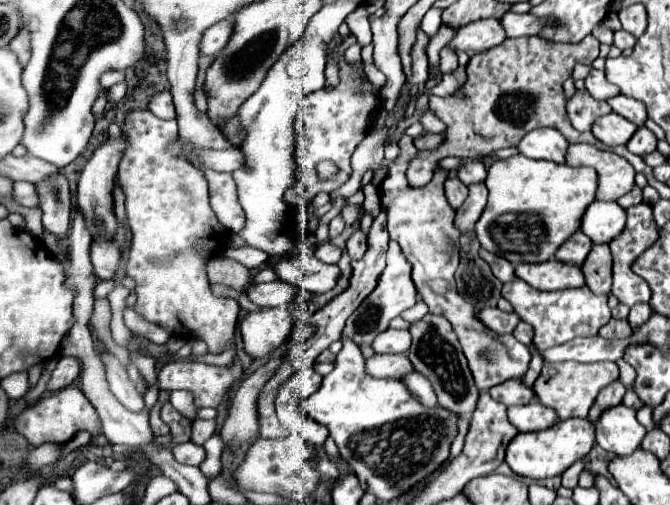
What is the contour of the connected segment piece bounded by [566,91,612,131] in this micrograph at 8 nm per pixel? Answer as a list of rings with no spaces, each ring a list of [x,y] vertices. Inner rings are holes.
[[[580,91],[568,101],[566,109],[568,109],[568,117],[570,117],[572,125],[578,131],[590,131],[592,121],[596,121],[598,117],[608,115],[612,111],[606,101],[596,101],[588,93],[580,93]]]

